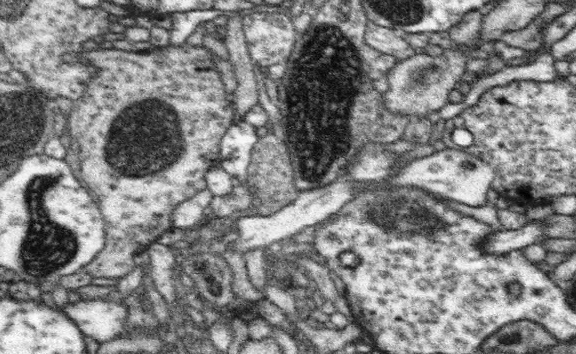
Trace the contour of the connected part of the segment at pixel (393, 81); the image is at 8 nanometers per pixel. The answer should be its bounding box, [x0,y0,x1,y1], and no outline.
[382,46,470,116]

